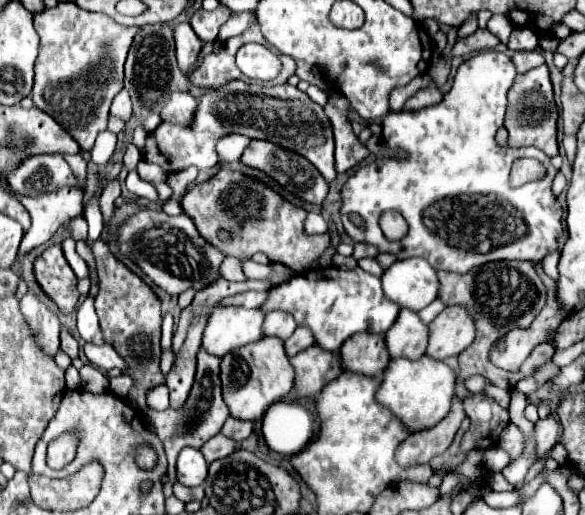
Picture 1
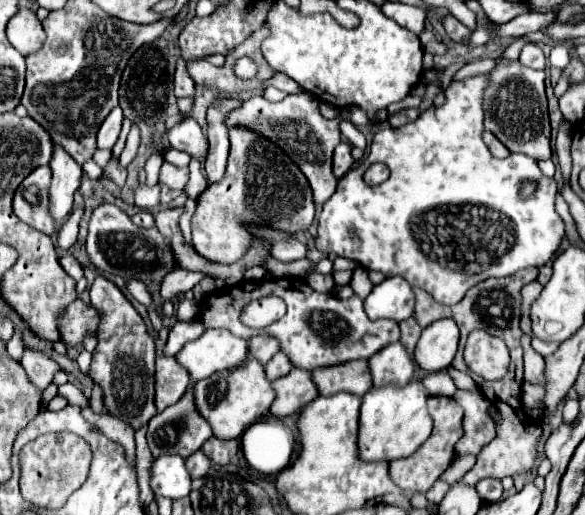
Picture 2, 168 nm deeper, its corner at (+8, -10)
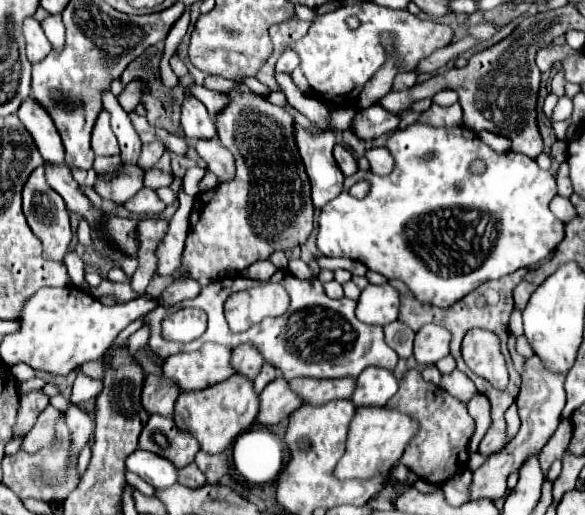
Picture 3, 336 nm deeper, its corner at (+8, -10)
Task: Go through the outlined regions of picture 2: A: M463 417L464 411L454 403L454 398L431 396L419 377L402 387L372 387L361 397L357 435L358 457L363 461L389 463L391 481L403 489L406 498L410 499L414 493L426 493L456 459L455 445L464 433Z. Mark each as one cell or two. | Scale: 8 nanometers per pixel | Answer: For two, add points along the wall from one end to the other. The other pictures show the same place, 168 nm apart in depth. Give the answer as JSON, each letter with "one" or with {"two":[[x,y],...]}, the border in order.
{"A":{"two":[[429,394],[426,398],[426,410],[432,422],[430,434],[415,451],[388,462]]}}

